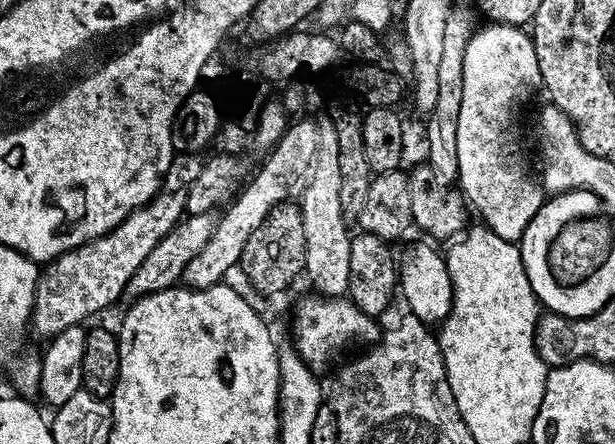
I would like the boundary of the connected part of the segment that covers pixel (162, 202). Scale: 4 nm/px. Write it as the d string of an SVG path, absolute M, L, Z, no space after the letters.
M175 154L171 157L169 170L163 176L159 193L148 204L129 214L107 236L77 246L56 260L50 261L40 271L35 287L35 305L31 311L30 327L42 338L61 334L74 324L82 325L83 320L107 308L118 296L127 291L129 278L137 266L145 262L149 250L169 234L187 212L187 191L197 182L203 172L204 161L195 154Z

